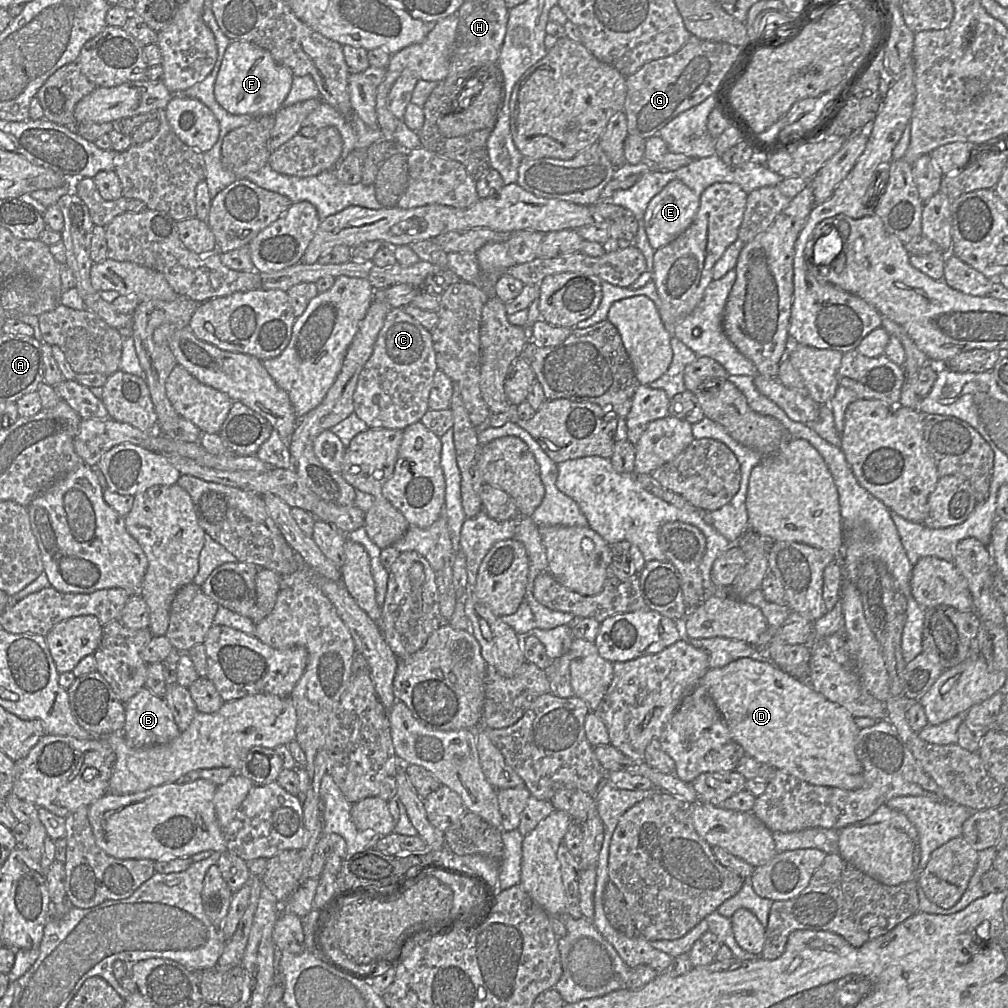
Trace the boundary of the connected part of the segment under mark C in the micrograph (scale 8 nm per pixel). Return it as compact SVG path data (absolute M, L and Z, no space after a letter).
M401 307L391 309L373 352L358 376L353 394L354 413L368 428L404 429L420 421L428 410L428 398L437 370L430 331Z

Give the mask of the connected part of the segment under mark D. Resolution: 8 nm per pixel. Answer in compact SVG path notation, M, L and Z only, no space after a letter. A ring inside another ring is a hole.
M740 658L721 668L709 668L696 687L704 686L713 699L732 738L756 761L812 785L855 790L864 783L863 767L855 753L859 731L854 717L827 700L807 682L789 675L770 660Z

